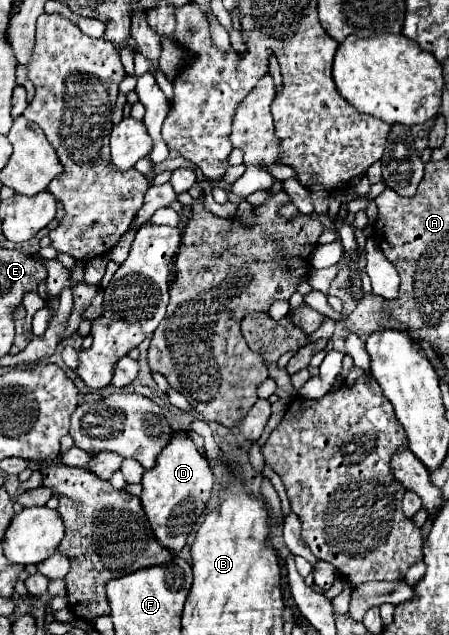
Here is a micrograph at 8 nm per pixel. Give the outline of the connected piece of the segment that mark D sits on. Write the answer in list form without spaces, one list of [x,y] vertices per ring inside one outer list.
[[[175,431],[169,443],[161,449],[155,467],[143,473],[141,485],[141,503],[159,543],[177,555],[213,495],[213,471],[209,461],[197,451],[187,431]]]

